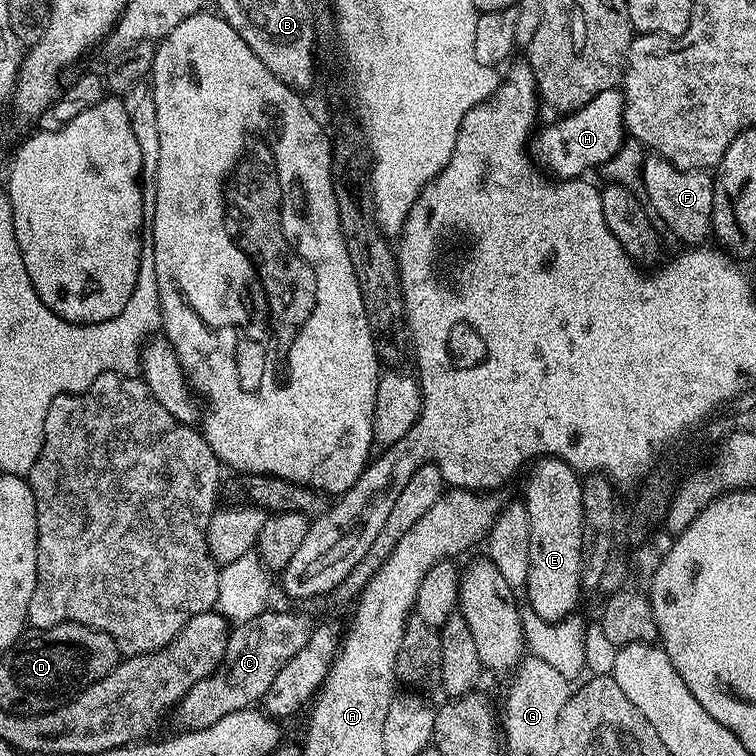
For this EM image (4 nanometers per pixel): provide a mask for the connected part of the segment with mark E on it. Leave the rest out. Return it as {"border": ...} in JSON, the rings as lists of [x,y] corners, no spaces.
{"border":[[[544,456],[537,459],[529,468],[532,469],[528,472],[528,481],[524,484],[522,496],[522,503],[526,506],[526,514],[530,518],[530,566],[526,604],[534,610],[534,614],[538,614],[538,618],[567,620],[575,613],[572,611],[579,606],[582,596],[582,476],[557,456]]]}

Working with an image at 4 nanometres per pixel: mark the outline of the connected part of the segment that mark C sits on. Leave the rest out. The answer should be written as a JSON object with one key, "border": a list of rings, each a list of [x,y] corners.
{"border":[[[275,610],[258,614],[258,618],[250,618],[250,622],[245,624],[235,625],[228,633],[224,663],[211,676],[190,686],[190,690],[176,705],[174,717],[176,716],[177,722],[181,724],[179,727],[189,732],[197,732],[214,726],[214,722],[226,718],[226,714],[234,714],[243,708],[259,705],[263,701],[266,690],[270,690],[270,682],[274,682],[278,670],[282,670],[282,666],[286,666],[286,662],[290,662],[290,658],[294,658],[298,650],[302,650],[302,646],[306,646],[306,638],[310,638],[313,627],[313,621],[308,621],[300,612],[275,612]]]}

